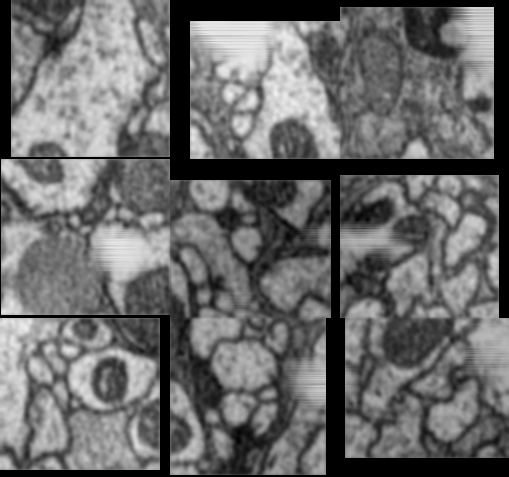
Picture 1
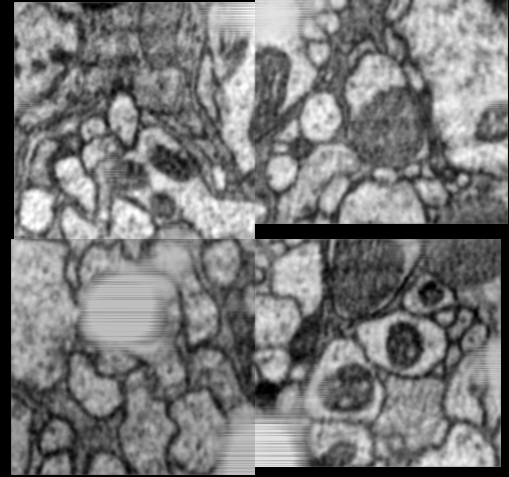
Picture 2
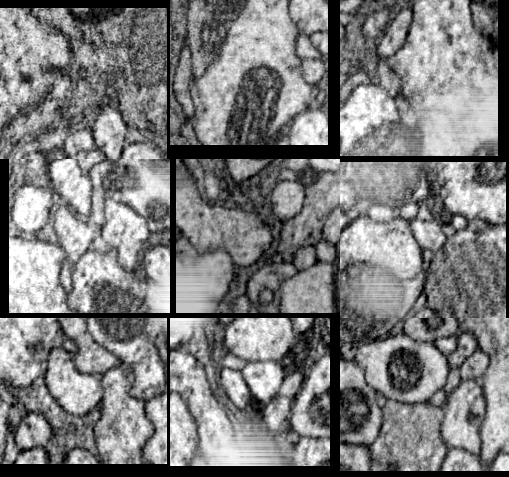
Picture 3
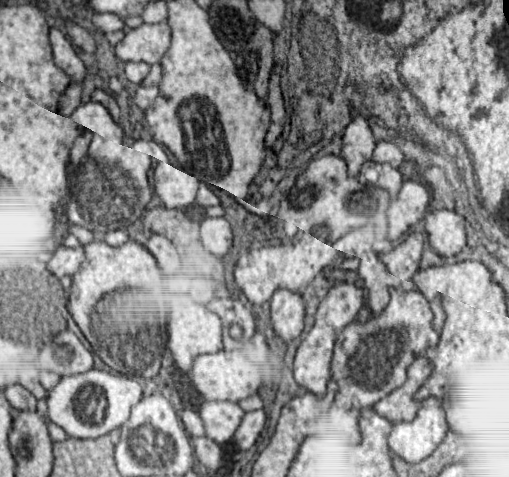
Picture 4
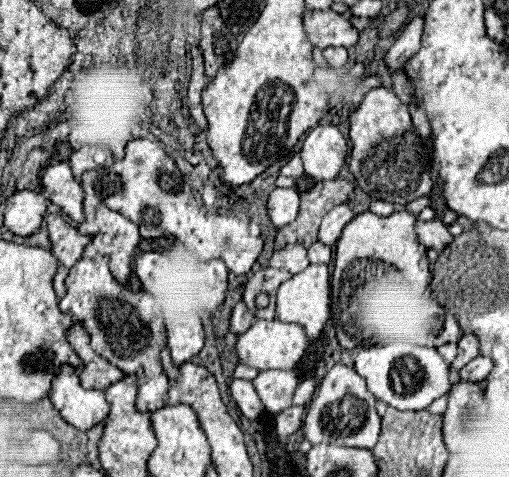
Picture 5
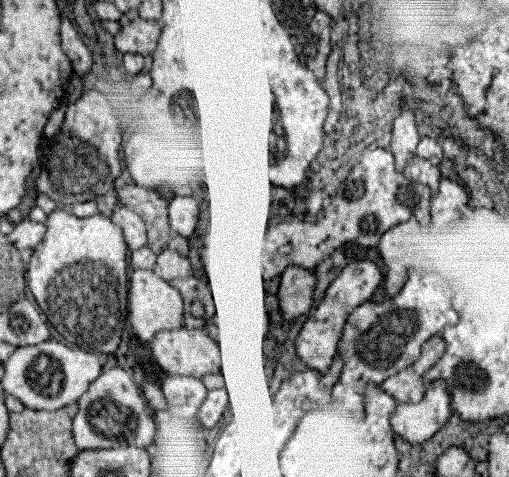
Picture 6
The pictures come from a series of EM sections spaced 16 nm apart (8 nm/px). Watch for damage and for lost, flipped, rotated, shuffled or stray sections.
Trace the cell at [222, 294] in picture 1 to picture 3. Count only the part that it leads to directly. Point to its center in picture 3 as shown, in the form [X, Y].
[304, 257]

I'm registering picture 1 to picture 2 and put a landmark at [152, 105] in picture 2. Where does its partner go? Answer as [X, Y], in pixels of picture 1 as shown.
[386, 150]

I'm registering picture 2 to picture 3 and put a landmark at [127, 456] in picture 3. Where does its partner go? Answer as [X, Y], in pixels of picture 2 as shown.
[153, 457]

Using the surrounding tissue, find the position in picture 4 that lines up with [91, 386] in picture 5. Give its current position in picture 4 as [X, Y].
[404, 419]

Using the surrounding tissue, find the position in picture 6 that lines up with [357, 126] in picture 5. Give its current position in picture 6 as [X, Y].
[114, 130]

